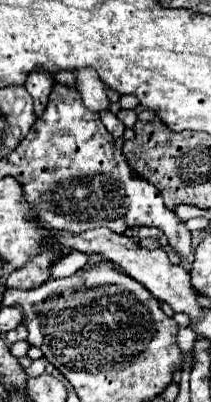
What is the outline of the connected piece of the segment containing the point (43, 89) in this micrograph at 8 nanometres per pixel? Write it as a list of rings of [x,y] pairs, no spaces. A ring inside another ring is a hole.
[[[34,69],[30,73],[30,77],[26,79],[26,89],[28,89],[28,93],[34,99],[34,113],[36,113],[36,117],[42,115],[52,85],[54,85],[54,75],[46,73],[44,69]]]

